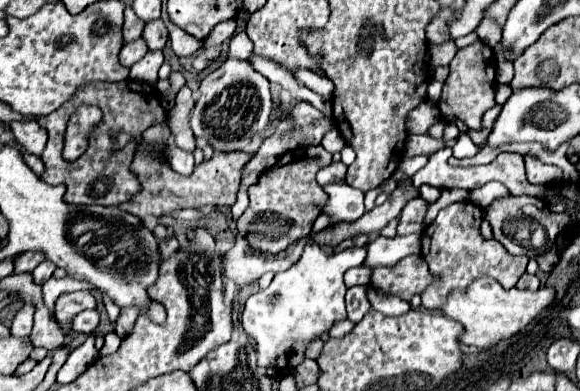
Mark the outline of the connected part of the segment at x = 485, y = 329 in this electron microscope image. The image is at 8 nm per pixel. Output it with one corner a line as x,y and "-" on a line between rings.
482,277
470,285
470,289
454,291
448,297
448,303
442,307
444,315
460,321
464,325
462,343
474,345
480,349
490,349
502,339
510,339
512,335
526,329
526,325
542,313
552,301
556,299
556,289
552,287
540,287
538,291
520,291
520,289
504,289
498,281
490,277

